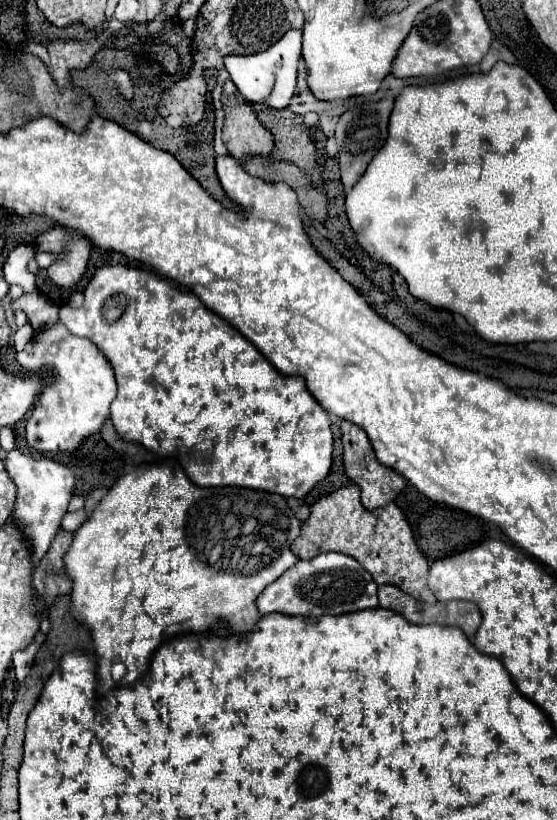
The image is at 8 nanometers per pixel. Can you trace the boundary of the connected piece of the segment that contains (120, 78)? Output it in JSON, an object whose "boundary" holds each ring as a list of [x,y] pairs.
{"boundary":[[[116,71],[116,73],[114,73],[114,79],[116,79],[118,91],[120,91],[126,99],[130,99],[130,97],[132,97],[132,81],[130,81],[130,75],[128,75],[126,71]]]}

